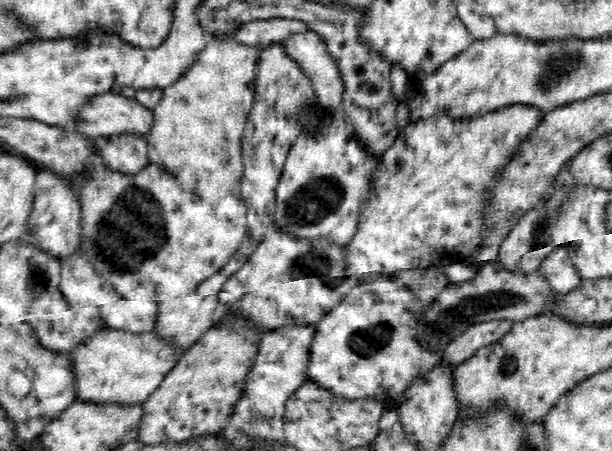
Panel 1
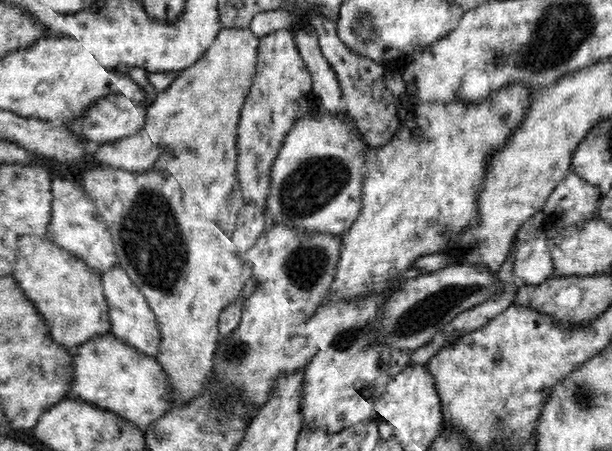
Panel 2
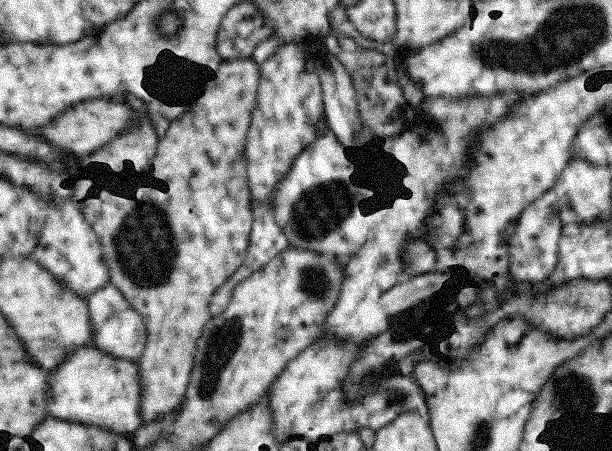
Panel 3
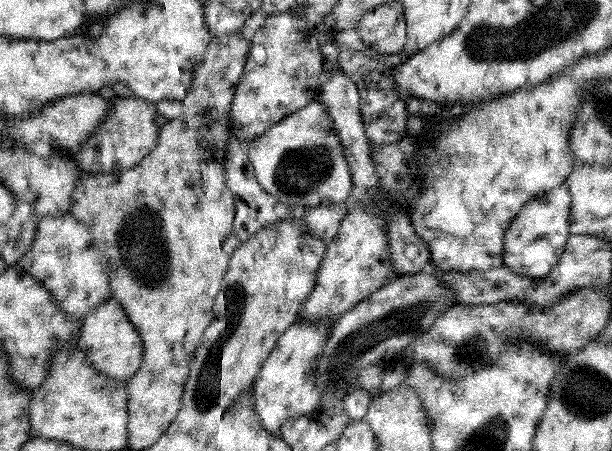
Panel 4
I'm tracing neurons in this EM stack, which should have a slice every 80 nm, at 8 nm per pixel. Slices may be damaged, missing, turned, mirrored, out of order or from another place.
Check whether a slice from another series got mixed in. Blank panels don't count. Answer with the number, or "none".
none

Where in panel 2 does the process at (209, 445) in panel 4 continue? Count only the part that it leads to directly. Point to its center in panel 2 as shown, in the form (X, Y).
(288, 322)

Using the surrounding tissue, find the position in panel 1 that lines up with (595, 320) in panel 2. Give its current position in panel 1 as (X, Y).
(607, 332)

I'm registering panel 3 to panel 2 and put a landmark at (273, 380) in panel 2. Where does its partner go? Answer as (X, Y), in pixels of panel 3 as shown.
(256, 370)

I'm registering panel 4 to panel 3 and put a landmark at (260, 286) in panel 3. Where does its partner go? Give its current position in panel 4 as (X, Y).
(255, 248)

